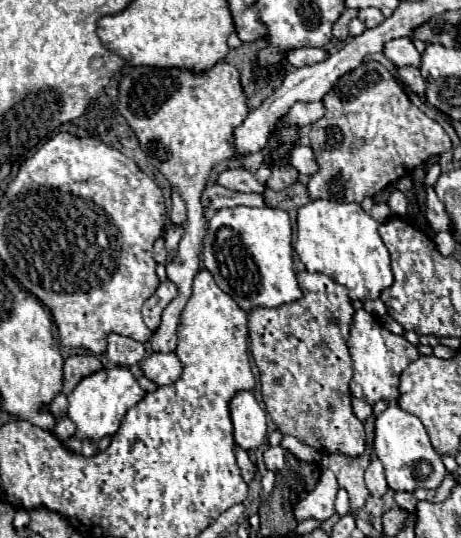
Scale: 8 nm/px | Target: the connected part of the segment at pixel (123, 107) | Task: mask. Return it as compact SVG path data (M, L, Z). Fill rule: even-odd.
M217 62L211 70L203 74L193 74L189 70L179 70L179 68L151 68L151 66L137 66L131 68L129 74L121 80L119 84L119 112L127 120L127 124L133 128L141 150L147 152L149 164L153 164L173 186L173 190L185 200L187 204L187 226L185 234L179 242L177 258L167 264L167 278L173 280L179 288L179 296L165 308L161 326L155 330L151 336L151 348L153 352L175 352L177 346L177 324L179 324L179 314L185 308L189 296L191 296L191 284L195 274L199 272L199 252L203 246L203 236L205 236L205 216L203 216L203 206L201 206L201 192L205 188L205 182L213 170L215 164L221 160L229 160L235 156L235 150L231 146L231 136L233 130L245 120L249 114L247 108L247 96L241 88L239 82L239 72L235 66L227 62Z

